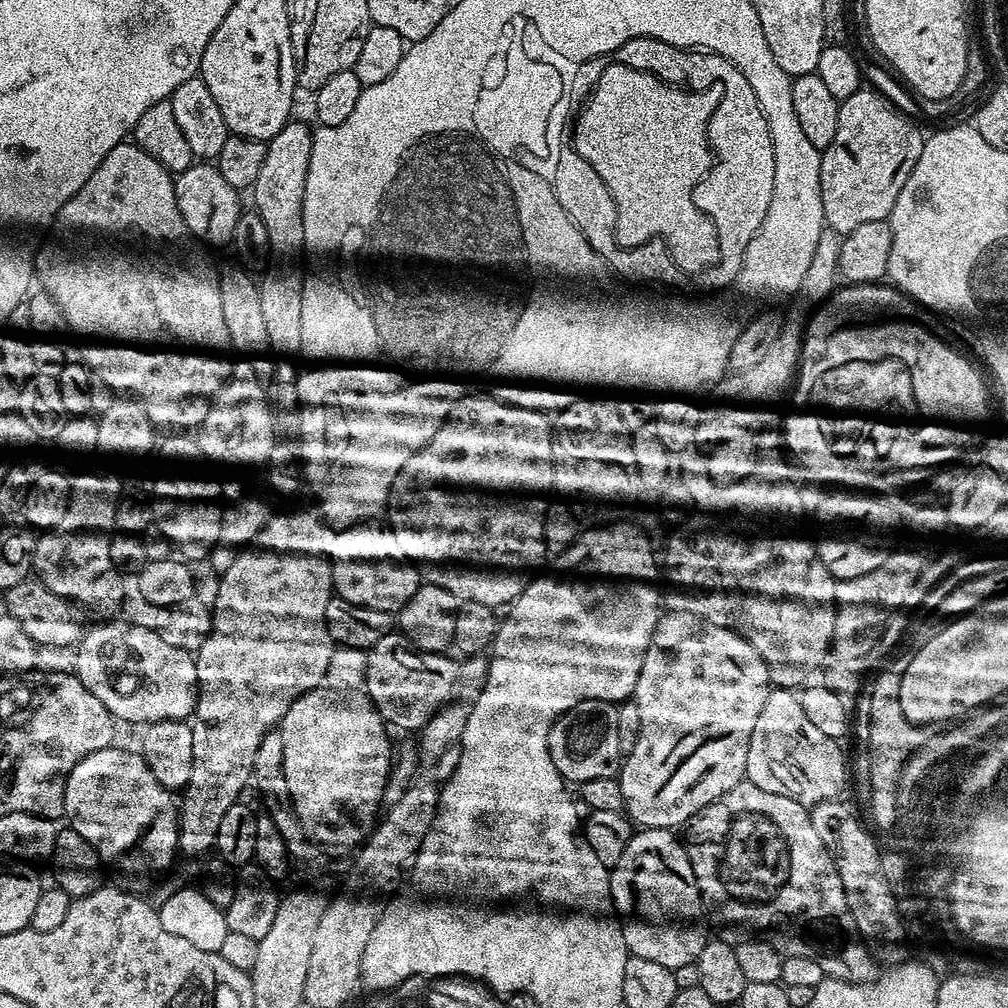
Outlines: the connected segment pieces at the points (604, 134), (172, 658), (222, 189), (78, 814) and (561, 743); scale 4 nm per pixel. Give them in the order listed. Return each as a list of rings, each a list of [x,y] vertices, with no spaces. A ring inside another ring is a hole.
[[[609,62],[606,70],[602,70],[602,74],[598,78],[598,82],[592,87],[592,94],[588,97],[584,108],[580,112],[580,117],[576,120],[576,133],[571,133],[570,144],[576,149],[582,158],[586,158],[586,162],[590,162],[590,166],[594,166],[594,170],[598,170],[598,176],[602,178],[602,182],[606,182],[606,186],[610,190],[610,194],[614,198],[614,206],[616,207],[616,240],[621,246],[626,248],[636,248],[640,244],[646,243],[648,240],[657,238],[665,241],[668,247],[668,253],[672,256],[673,262],[681,273],[693,272],[699,274],[705,269],[716,264],[720,258],[720,243],[718,242],[718,230],[714,226],[714,222],[708,217],[701,208],[695,205],[694,194],[692,191],[699,184],[700,180],[708,175],[712,170],[714,163],[713,150],[708,143],[708,123],[712,120],[714,110],[722,102],[722,94],[724,89],[719,83],[712,82],[707,85],[705,92],[687,92],[687,87],[677,86],[675,83],[660,79],[653,72],[643,68],[633,68],[631,64],[617,64]]]
[[[116,618],[111,622],[100,622],[97,628],[89,627],[74,649],[74,674],[117,721],[147,726],[163,720],[188,720],[196,708],[198,691],[195,655],[178,650],[178,646],[169,646],[163,638],[158,638],[155,628],[144,624],[123,624],[120,618]]]
[[[194,162],[186,170],[175,173],[176,197],[178,208],[188,229],[201,245],[233,243],[234,226],[238,226],[238,218],[242,211],[241,193],[216,169],[212,162]]]
[[[113,746],[86,754],[66,778],[64,787],[64,816],[67,827],[73,828],[100,857],[101,865],[113,868],[128,880],[148,880],[164,872],[178,857],[180,846],[180,817],[177,797],[150,771],[139,751]]]
[[[610,700],[578,702],[554,722],[548,739],[550,758],[565,782],[582,785],[594,778],[612,778],[620,771],[622,753],[618,746],[618,707]]]

